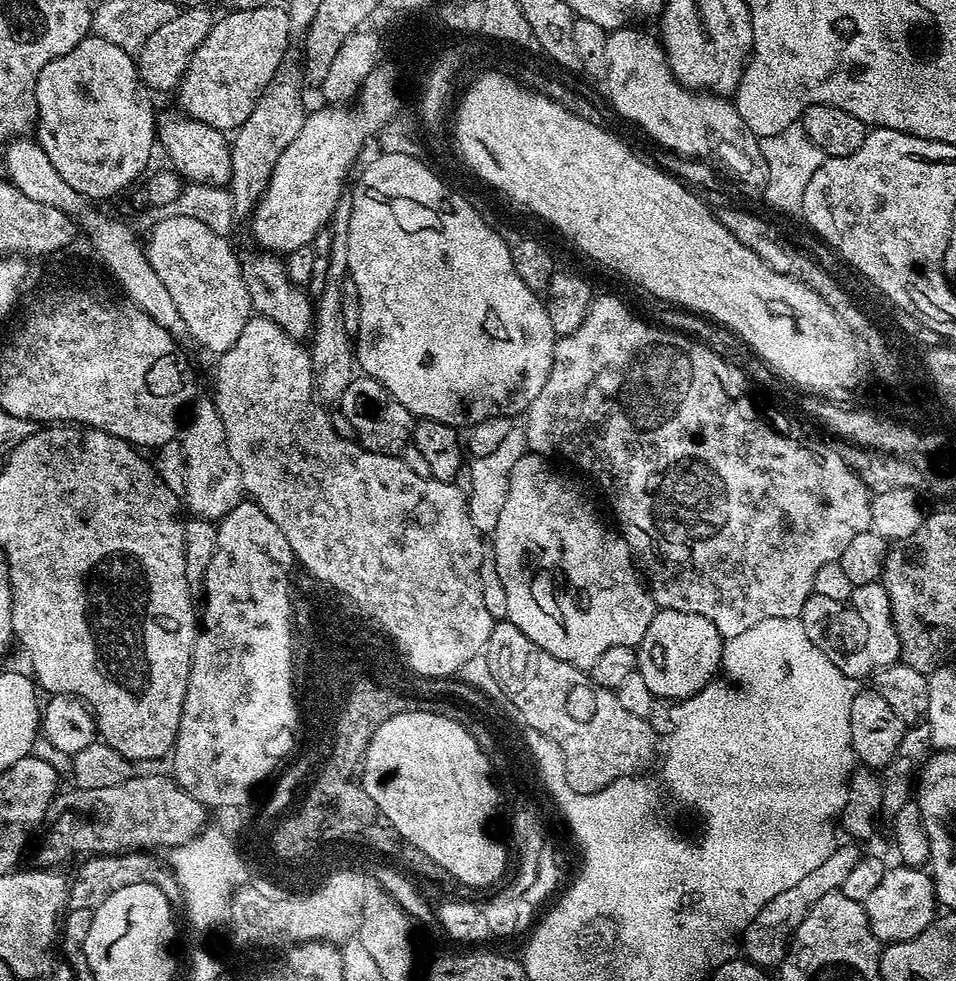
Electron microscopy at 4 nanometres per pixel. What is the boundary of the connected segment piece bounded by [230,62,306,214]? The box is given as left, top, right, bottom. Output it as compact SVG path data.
M283 62L276 67L271 82L264 88L264 93L256 100L254 110L242 126L235 129L230 140L232 150L232 178L230 191L233 206L237 213L248 214L256 207L256 201L264 193L268 178L282 150L298 138L306 119L304 108L304 76L296 64Z

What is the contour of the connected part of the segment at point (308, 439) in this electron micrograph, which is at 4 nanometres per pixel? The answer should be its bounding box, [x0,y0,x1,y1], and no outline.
[214,314,494,678]

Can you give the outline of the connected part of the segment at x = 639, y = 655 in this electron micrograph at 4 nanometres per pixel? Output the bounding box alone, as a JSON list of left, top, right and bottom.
[636,608,724,702]

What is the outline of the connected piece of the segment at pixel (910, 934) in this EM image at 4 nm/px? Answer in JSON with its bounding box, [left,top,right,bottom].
[862,867,938,944]

